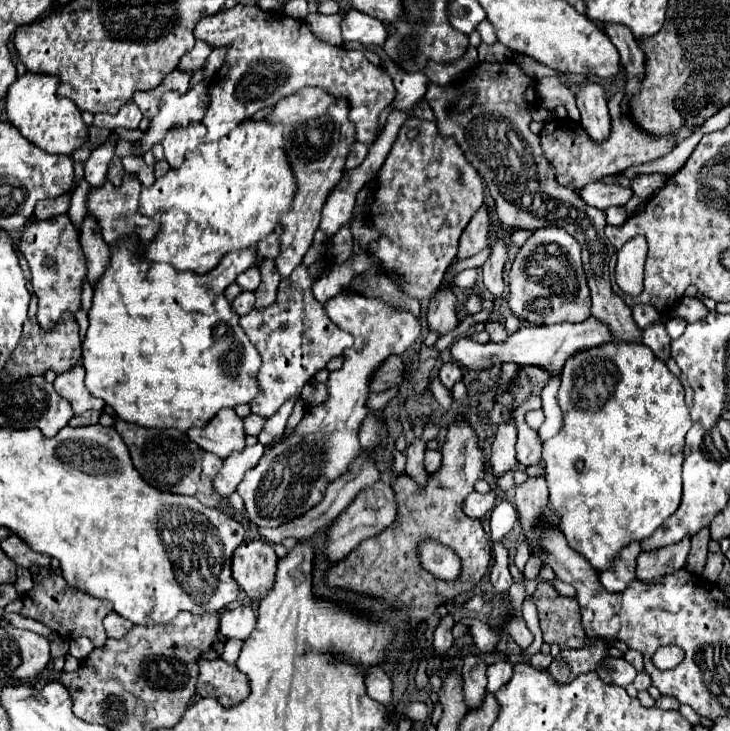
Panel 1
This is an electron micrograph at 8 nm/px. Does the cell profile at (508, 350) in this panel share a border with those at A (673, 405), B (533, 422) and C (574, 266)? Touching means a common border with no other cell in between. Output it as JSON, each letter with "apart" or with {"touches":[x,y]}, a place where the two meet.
{"A":{"touches":[560,384]},"B":{"touches":[544,419]},"C":{"touches":[556,323]}}

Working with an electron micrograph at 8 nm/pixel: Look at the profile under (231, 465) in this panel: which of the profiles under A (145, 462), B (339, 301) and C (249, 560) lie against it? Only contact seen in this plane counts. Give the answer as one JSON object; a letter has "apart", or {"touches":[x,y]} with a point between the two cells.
{"A":{"touches":[213,479]},"B":{"touches":[250,469]},"C":"apart"}

